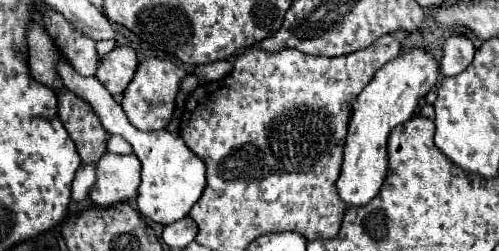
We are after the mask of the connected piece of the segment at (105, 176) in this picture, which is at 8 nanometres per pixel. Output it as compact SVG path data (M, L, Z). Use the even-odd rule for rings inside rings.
M105 154L97 162L97 182L89 192L89 198L103 208L117 202L125 202L137 196L137 186L141 182L141 162L135 154L117 156Z

